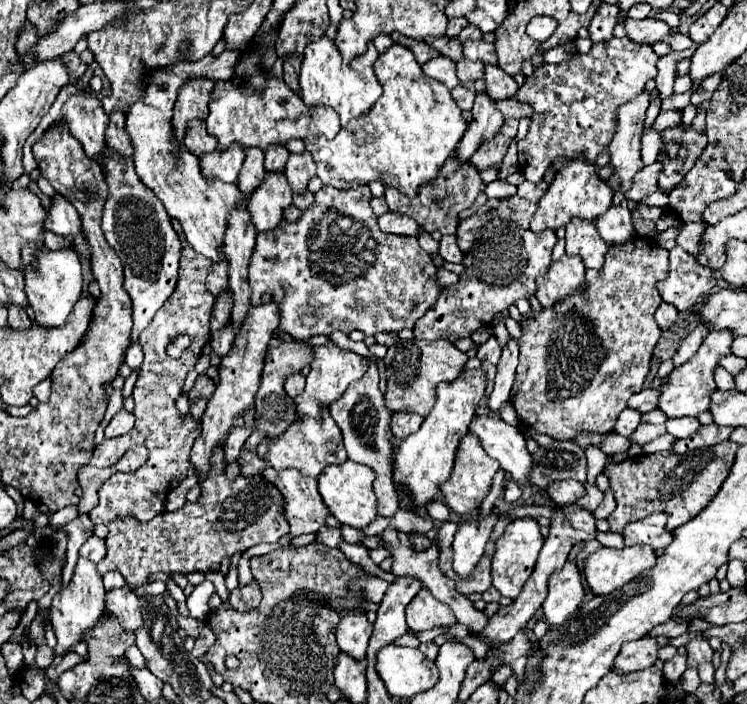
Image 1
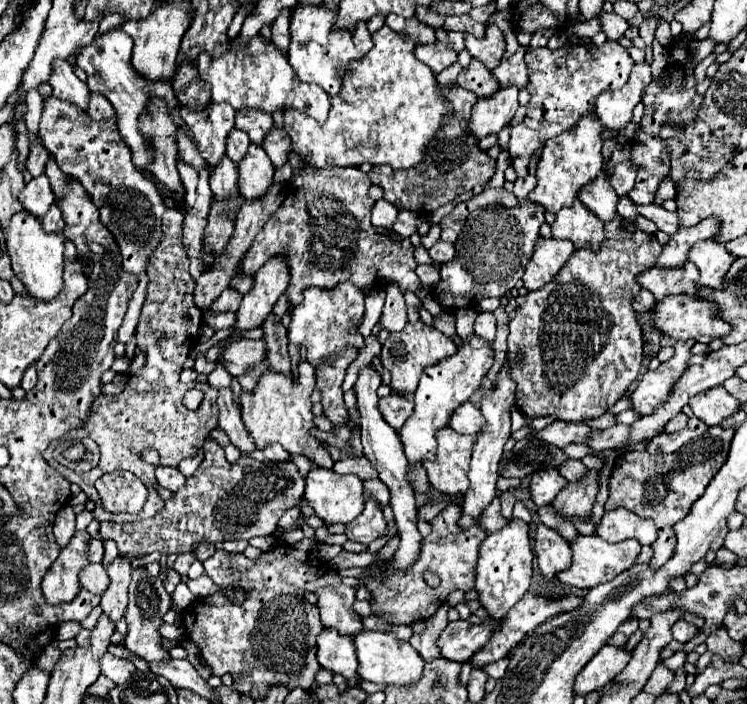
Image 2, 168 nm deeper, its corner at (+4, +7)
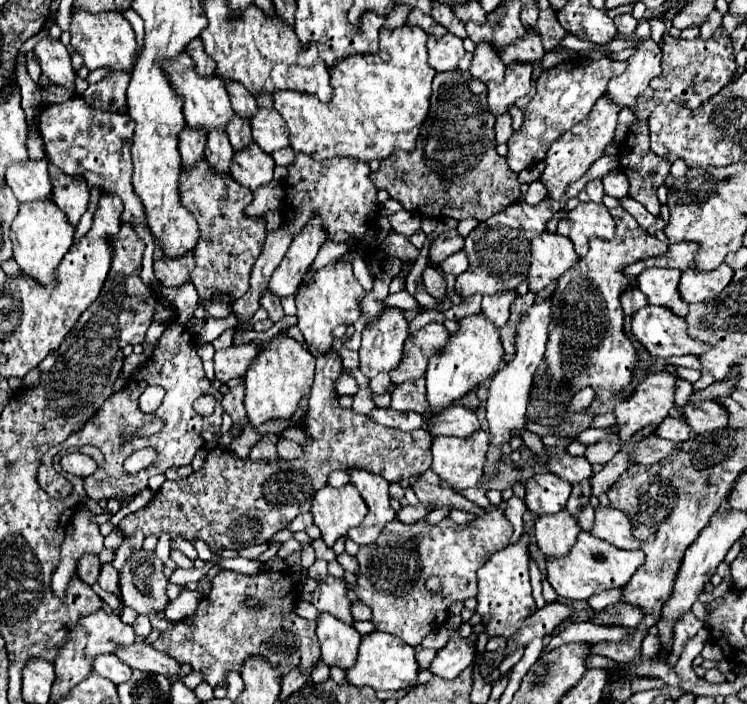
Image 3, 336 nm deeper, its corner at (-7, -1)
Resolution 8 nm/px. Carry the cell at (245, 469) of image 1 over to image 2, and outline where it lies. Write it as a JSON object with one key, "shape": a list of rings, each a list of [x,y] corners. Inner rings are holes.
{"shape":[[[222,389],[218,395],[218,411],[220,411],[220,423],[218,427],[224,429],[230,437],[230,443],[240,449],[242,455],[250,455],[254,451],[254,443],[252,437],[248,435],[242,417],[240,417],[240,409],[234,405],[232,401],[232,391],[230,389]]]}

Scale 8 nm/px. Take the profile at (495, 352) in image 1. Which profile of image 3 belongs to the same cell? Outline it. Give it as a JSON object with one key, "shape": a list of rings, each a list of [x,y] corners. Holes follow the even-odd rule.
{"shape":[[[503,291],[499,295],[485,295],[481,303],[481,311],[497,325],[503,327],[509,319],[509,305],[515,299],[515,291]]]}

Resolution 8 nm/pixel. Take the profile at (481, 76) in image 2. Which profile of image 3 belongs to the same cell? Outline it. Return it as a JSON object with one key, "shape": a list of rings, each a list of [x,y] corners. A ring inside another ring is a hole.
{"shape":[[[479,43],[473,51],[473,63],[469,67],[471,75],[483,83],[499,81],[505,75],[505,65],[499,59],[499,53],[489,43]]]}

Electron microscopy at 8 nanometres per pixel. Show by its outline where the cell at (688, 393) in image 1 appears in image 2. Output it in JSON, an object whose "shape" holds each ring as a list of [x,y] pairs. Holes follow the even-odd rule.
{"shape":[[[694,339],[676,341],[674,345],[676,353],[666,363],[660,363],[656,371],[648,371],[640,379],[638,387],[630,393],[632,409],[636,409],[642,415],[652,415],[660,405],[664,405],[664,401],[668,401],[680,375],[688,369],[694,343],[696,343]]]}

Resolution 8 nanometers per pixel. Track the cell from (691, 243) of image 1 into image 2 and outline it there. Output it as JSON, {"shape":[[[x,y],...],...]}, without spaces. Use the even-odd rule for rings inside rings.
{"shape":[[[650,203],[650,205],[638,205],[636,209],[638,209],[640,215],[644,215],[650,221],[654,221],[658,225],[658,229],[664,231],[664,233],[668,233],[668,235],[674,235],[680,229],[680,217],[676,213],[666,211],[660,205],[654,205],[654,203]]]}

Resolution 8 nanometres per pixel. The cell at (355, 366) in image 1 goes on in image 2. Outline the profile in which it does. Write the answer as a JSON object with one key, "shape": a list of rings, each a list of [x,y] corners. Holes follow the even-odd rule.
{"shape":[[[344,281],[334,291],[320,291],[318,287],[310,287],[304,293],[304,301],[290,311],[292,323],[290,323],[290,357],[292,367],[298,367],[300,363],[300,349],[306,349],[306,361],[312,367],[320,367],[324,359],[332,359],[340,353],[344,353],[348,347],[362,349],[364,337],[358,333],[356,325],[352,323],[356,317],[364,315],[364,293],[358,291],[350,281]]]}

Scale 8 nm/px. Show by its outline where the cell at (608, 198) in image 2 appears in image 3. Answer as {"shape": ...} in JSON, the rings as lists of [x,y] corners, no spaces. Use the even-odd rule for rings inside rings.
{"shape":[[[593,179],[585,185],[585,189],[577,195],[579,201],[593,201],[593,203],[601,203],[603,201],[603,185],[601,185],[601,179]]]}

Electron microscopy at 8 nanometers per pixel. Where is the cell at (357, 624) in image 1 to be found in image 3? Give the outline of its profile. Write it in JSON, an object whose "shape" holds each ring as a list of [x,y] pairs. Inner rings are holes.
{"shape":[[[325,575],[315,591],[311,593],[313,599],[311,603],[315,605],[317,611],[331,613],[337,619],[343,619],[345,623],[353,623],[351,617],[351,601],[345,597],[347,583],[343,579],[335,579],[333,575]]]}

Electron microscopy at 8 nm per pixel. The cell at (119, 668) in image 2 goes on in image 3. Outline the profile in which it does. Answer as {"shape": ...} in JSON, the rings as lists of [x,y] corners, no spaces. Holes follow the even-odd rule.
{"shape":[[[99,655],[93,661],[93,669],[103,675],[105,679],[113,681],[115,685],[127,681],[131,677],[131,667],[127,667],[123,661],[119,661],[115,655]]]}

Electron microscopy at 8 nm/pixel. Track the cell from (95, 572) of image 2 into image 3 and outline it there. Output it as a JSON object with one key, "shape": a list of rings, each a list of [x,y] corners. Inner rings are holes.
{"shape":[[[83,555],[83,557],[77,561],[77,575],[79,575],[85,583],[89,583],[89,585],[97,583],[99,573],[101,573],[101,565],[99,565],[99,557],[97,557],[97,555]]]}

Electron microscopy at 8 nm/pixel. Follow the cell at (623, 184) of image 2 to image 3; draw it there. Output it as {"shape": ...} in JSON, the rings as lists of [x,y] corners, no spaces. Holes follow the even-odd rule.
{"shape":[[[611,171],[603,177],[603,189],[607,195],[611,197],[625,197],[627,195],[627,175],[623,175],[623,171]]]}

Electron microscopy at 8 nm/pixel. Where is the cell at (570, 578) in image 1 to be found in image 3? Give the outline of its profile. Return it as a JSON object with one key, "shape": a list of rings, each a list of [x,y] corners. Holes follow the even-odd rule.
{"shape":[[[567,509],[555,515],[543,515],[535,521],[535,539],[545,555],[565,555],[579,531],[577,519]]]}

